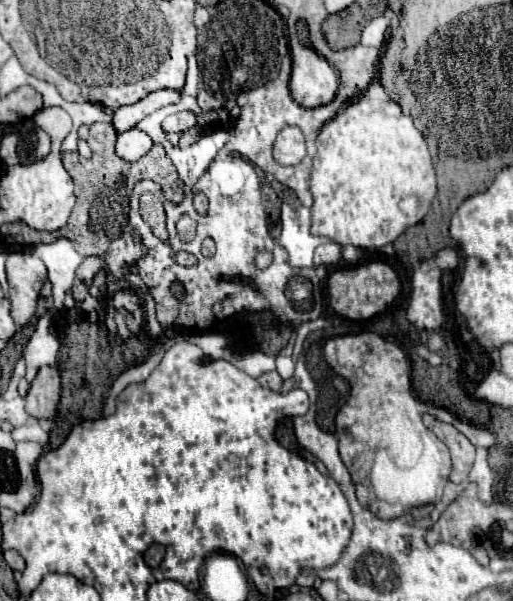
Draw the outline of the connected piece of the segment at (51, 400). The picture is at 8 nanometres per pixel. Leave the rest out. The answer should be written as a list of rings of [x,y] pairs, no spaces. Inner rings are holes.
[[[40,367],[26,397],[26,411],[36,419],[50,419],[60,401],[60,373],[58,367]]]

